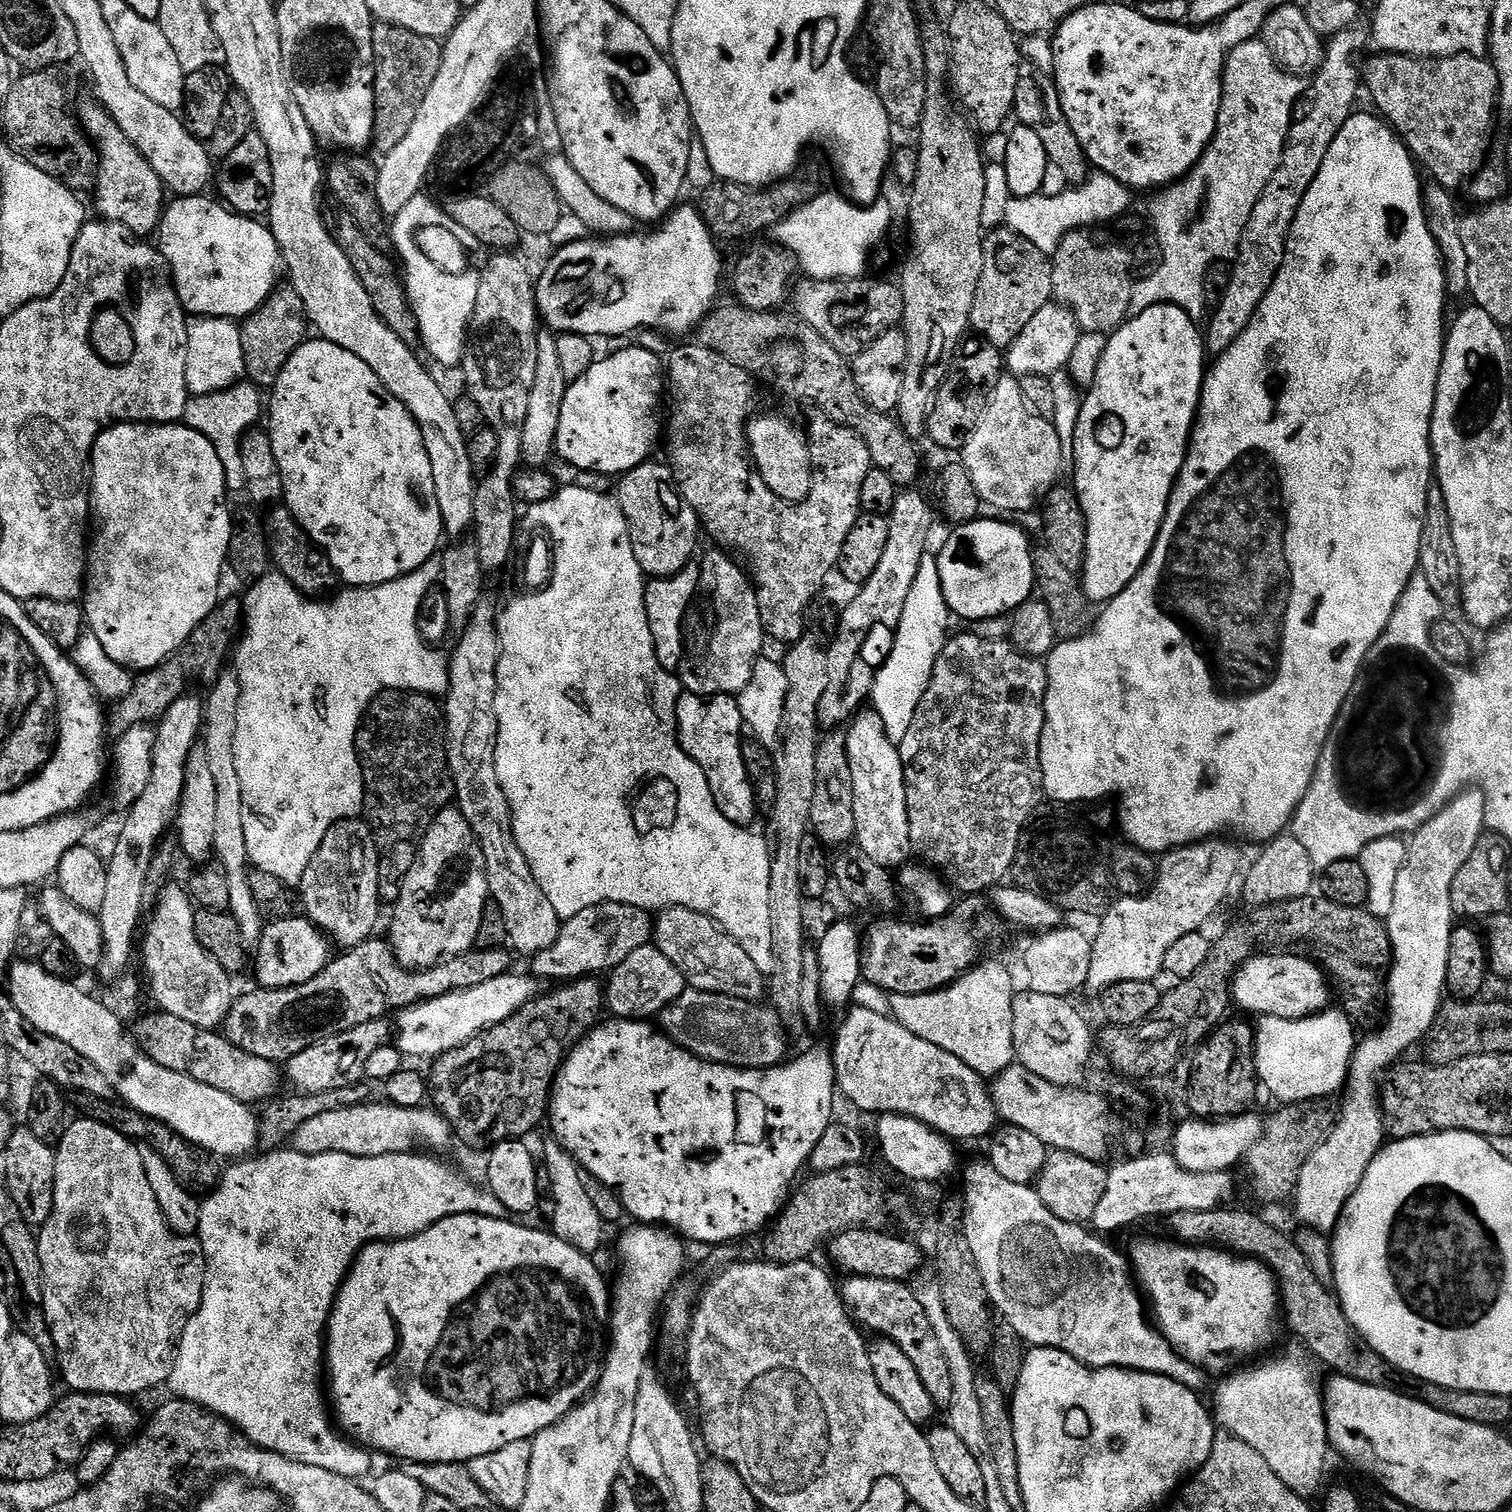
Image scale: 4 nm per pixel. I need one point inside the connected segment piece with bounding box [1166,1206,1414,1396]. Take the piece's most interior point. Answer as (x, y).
(1314, 1314)

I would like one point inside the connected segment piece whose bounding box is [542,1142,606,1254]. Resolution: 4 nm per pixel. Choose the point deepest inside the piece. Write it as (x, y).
(575, 1219)

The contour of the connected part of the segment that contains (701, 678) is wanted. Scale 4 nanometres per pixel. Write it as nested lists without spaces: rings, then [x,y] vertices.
[[[716,550],[720,552],[708,552],[702,559],[702,580],[705,585],[708,584],[712,587],[712,604],[716,607],[716,629],[712,632],[712,641],[708,644],[708,653],[705,654],[704,660],[700,660],[697,664],[689,663],[687,666],[681,667],[679,669],[678,675],[680,677],[680,683],[682,685],[683,691],[685,693],[693,692],[696,696],[710,696],[709,698],[732,698],[737,694],[741,693],[744,687],[752,680],[752,675],[754,674],[754,668],[756,661],[762,656],[764,644],[766,645],[766,633],[764,627],[762,626],[762,614],[760,613],[760,607],[758,606],[758,598],[756,597],[756,585],[753,583],[751,575],[743,567],[739,568],[734,561],[731,560],[729,553],[724,550]]]

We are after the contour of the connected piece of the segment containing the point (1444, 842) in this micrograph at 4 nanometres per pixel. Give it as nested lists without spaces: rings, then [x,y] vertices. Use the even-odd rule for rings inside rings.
[[[1465,790],[1453,796],[1421,828],[1411,833],[1407,841],[1406,862],[1398,870],[1398,883],[1394,886],[1394,906],[1386,917],[1392,943],[1392,962],[1386,972],[1388,1020],[1376,1034],[1357,1043],[1344,1092],[1348,1101],[1340,1109],[1332,1132],[1306,1160],[1296,1184],[1296,1214],[1304,1223],[1301,1225],[1313,1231],[1335,1229],[1370,1162],[1386,1142],[1379,1084],[1402,1054],[1427,1037],[1444,1002],[1454,927],[1450,890],[1458,870],[1462,870],[1485,832],[1484,794],[1479,790]]]

